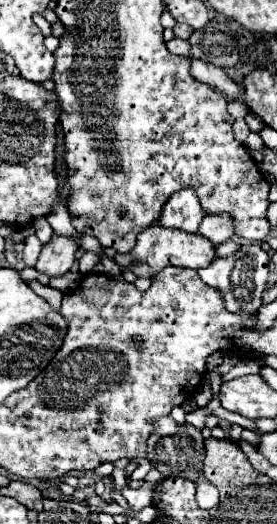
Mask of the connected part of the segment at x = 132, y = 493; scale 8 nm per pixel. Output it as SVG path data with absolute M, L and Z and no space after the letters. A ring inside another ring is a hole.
M143 482L143 484L137 484L137 488L133 486L123 486L121 488L121 494L127 498L129 506L131 508L145 508L145 506L151 506L151 500L153 500L153 484L151 482Z

